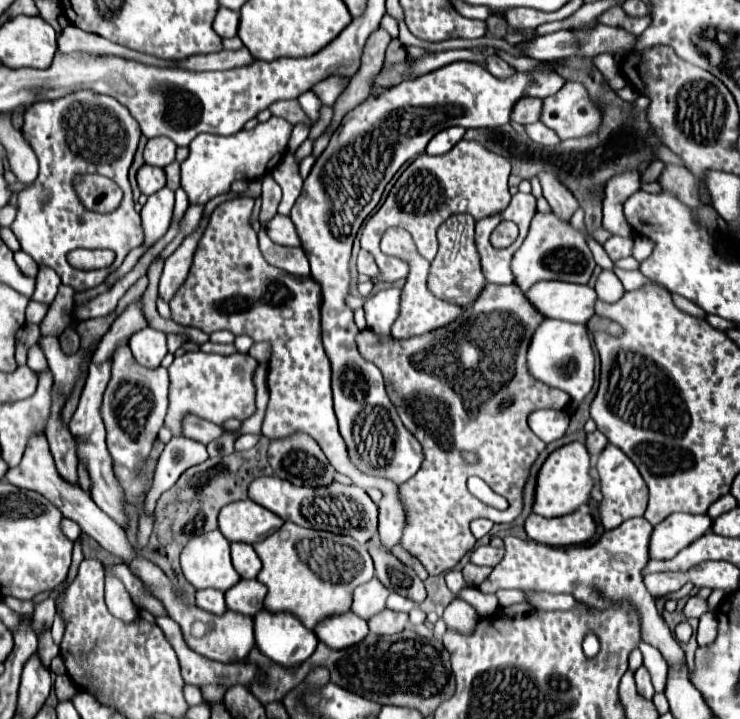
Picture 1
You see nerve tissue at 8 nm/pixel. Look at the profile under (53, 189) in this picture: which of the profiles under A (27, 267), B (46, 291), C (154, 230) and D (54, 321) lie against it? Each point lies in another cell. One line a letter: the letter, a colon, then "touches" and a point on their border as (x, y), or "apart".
A: touches (30, 256)
B: touches (54, 270)
C: touches (142, 228)
D: touches (70, 285)

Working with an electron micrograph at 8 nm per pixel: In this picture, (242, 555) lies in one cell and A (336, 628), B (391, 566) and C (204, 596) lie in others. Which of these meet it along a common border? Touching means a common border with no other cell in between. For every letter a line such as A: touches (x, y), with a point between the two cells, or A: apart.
A: apart
B: apart
C: apart

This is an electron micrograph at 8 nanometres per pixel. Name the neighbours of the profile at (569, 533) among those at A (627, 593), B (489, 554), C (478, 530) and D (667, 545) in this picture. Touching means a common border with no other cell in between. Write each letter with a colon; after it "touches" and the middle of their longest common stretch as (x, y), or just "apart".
A: touches (558, 546)
B: apart
C: apart
D: apart

